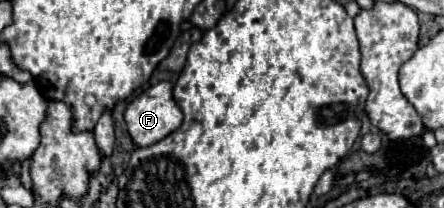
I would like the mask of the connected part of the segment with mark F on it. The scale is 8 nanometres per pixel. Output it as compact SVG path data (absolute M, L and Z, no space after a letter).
M158 82L126 108L126 126L136 146L150 146L182 124L182 110L174 102L172 84Z

